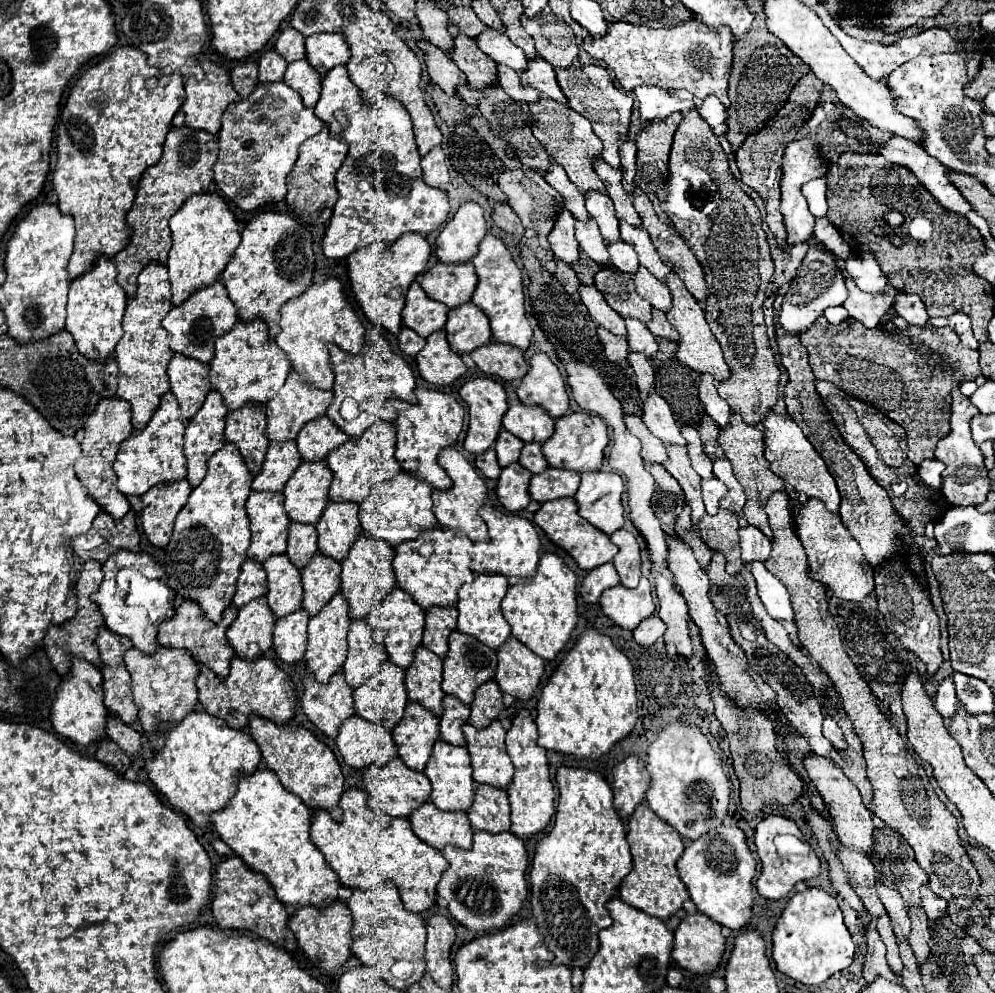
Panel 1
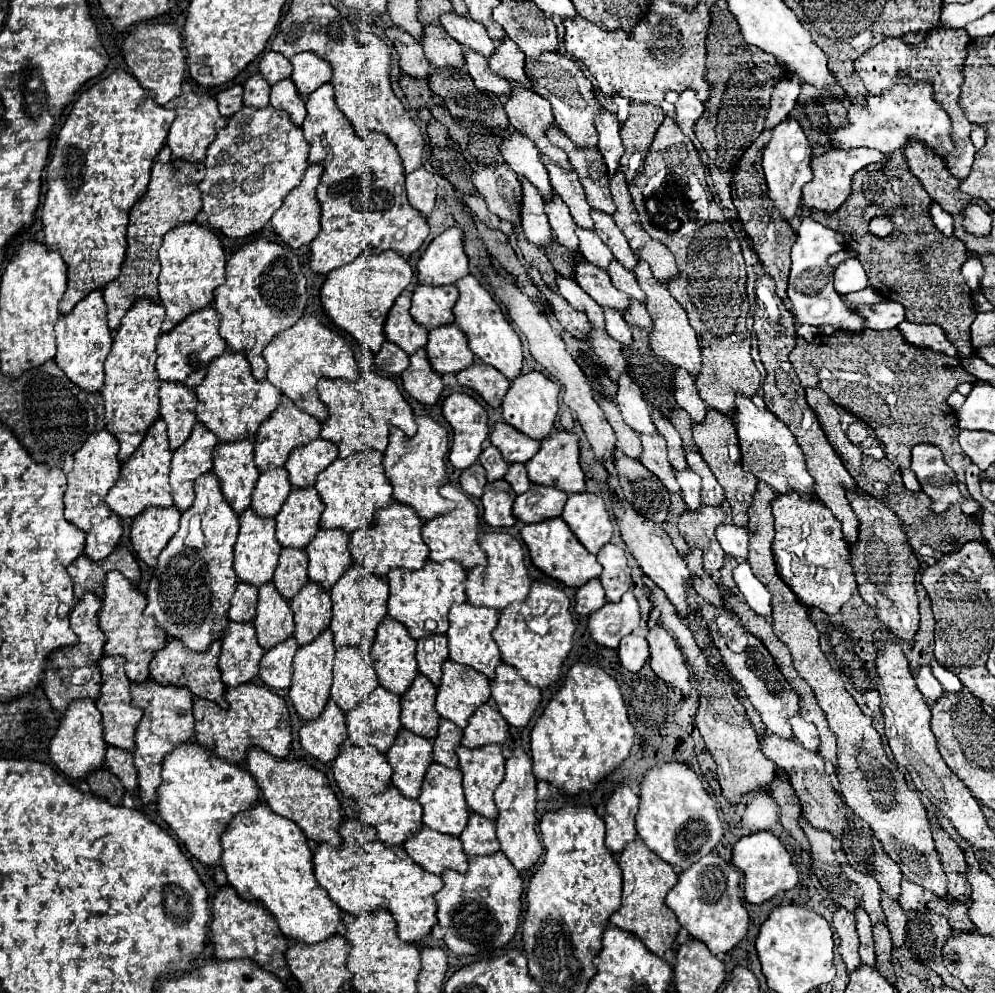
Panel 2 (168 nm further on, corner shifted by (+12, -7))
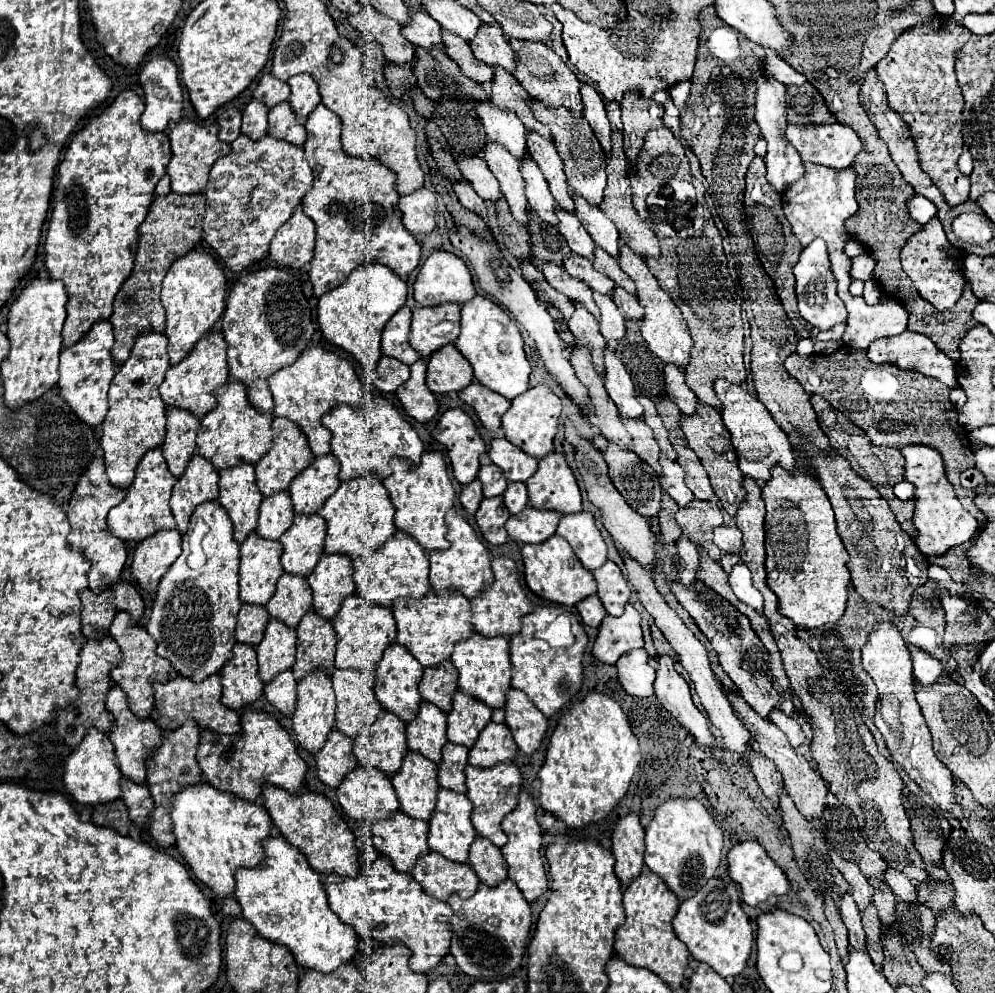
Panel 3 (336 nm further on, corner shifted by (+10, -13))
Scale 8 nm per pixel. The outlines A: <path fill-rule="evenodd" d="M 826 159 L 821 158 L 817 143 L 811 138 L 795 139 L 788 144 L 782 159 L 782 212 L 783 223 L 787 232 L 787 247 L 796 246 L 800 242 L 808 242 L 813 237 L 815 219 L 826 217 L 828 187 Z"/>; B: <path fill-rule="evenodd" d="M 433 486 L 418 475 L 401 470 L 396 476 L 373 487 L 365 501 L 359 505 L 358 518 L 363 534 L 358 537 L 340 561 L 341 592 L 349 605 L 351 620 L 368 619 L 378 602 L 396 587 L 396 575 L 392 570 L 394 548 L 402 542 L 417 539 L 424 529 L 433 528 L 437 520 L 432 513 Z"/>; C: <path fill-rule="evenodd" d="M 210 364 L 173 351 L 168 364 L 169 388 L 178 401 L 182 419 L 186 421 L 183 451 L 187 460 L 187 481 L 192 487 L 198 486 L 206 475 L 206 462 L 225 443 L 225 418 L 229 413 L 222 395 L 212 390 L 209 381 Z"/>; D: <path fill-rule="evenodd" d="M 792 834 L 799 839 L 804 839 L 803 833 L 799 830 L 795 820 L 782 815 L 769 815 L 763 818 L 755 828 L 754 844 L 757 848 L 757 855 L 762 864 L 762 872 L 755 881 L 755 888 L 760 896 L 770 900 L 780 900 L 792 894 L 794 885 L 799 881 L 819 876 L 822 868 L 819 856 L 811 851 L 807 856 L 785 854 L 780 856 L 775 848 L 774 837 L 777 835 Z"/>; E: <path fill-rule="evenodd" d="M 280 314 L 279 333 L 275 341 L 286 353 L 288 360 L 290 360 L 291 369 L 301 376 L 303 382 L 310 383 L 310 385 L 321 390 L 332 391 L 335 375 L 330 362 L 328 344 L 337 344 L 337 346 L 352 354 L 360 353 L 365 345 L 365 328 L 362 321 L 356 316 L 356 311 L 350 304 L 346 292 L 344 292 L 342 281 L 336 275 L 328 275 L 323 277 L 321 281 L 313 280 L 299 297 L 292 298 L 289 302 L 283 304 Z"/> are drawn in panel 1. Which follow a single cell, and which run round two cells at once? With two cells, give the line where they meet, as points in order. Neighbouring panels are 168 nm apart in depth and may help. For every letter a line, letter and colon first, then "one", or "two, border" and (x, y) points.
A: two, border (826, 173), (824, 172), (809, 179), (800, 189), (809, 211), (815, 218)
B: two, border (363, 533), (376, 537), (379, 540), (387, 541), (392, 546)
C: two, border (210, 388), (202, 404), (186, 422)
D: one
E: one

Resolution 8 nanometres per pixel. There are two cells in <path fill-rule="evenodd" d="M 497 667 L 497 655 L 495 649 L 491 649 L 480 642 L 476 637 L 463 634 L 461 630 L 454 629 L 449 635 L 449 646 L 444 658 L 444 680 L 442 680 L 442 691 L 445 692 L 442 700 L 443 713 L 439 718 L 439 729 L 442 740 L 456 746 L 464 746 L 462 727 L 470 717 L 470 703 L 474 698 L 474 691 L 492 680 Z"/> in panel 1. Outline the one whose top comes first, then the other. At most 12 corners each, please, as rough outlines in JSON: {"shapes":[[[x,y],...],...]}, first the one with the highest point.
{"shapes":[[[454,629],[442,691],[469,705],[492,680],[495,649]],[[445,694],[439,718],[442,740],[464,746],[470,705]]]}

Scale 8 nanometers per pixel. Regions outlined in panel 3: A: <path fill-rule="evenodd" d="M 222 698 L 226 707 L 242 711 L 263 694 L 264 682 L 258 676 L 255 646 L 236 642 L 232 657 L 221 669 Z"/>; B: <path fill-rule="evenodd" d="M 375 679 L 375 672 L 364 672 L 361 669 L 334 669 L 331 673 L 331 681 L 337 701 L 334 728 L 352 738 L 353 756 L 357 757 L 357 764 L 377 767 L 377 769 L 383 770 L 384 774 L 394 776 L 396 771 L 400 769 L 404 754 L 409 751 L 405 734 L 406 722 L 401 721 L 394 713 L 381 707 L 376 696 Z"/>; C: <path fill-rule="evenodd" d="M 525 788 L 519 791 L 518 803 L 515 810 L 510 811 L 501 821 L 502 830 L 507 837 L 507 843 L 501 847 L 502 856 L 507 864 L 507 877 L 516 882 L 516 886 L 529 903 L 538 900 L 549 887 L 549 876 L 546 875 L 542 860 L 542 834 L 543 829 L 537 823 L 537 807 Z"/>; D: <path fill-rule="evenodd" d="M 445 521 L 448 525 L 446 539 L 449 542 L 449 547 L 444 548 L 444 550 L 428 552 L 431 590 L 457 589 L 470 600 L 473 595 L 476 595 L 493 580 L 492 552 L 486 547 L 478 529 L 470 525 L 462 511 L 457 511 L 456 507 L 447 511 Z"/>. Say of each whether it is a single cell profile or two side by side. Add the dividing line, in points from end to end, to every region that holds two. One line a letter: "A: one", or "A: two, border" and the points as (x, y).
A: one
B: two, border (382, 707), (372, 722), (368, 723), (351, 737)
C: one
D: one

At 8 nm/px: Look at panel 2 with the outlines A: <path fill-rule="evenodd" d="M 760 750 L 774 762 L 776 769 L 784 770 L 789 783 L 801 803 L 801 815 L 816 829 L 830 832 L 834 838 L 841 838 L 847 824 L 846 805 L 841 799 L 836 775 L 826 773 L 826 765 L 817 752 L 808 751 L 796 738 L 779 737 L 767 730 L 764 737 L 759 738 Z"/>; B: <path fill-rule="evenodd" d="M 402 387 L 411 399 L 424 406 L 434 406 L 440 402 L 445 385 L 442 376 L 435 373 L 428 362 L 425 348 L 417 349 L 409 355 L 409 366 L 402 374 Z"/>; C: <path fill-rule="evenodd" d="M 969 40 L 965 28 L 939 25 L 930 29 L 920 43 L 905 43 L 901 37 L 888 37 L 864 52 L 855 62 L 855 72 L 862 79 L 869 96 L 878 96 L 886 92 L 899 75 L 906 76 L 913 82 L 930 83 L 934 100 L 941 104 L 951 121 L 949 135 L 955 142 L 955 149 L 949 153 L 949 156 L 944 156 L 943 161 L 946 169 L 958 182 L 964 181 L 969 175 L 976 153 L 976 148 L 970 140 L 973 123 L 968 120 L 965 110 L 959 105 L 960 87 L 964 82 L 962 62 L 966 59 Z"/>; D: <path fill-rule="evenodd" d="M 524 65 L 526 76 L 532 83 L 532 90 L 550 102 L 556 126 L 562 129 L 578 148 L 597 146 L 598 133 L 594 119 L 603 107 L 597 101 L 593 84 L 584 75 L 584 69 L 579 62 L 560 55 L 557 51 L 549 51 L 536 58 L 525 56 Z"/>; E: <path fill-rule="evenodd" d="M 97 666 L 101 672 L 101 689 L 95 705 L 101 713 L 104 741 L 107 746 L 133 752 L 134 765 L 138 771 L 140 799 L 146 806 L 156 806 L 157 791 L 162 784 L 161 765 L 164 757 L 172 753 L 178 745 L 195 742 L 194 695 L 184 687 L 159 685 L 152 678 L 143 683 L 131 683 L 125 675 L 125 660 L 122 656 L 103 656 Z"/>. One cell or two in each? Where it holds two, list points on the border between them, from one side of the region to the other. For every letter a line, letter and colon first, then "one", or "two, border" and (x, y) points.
A: one
B: one
C: one
D: one
E: two, border (131, 683), (129, 685), (131, 701), (142, 709), (142, 715), (135, 728), (133, 752)

